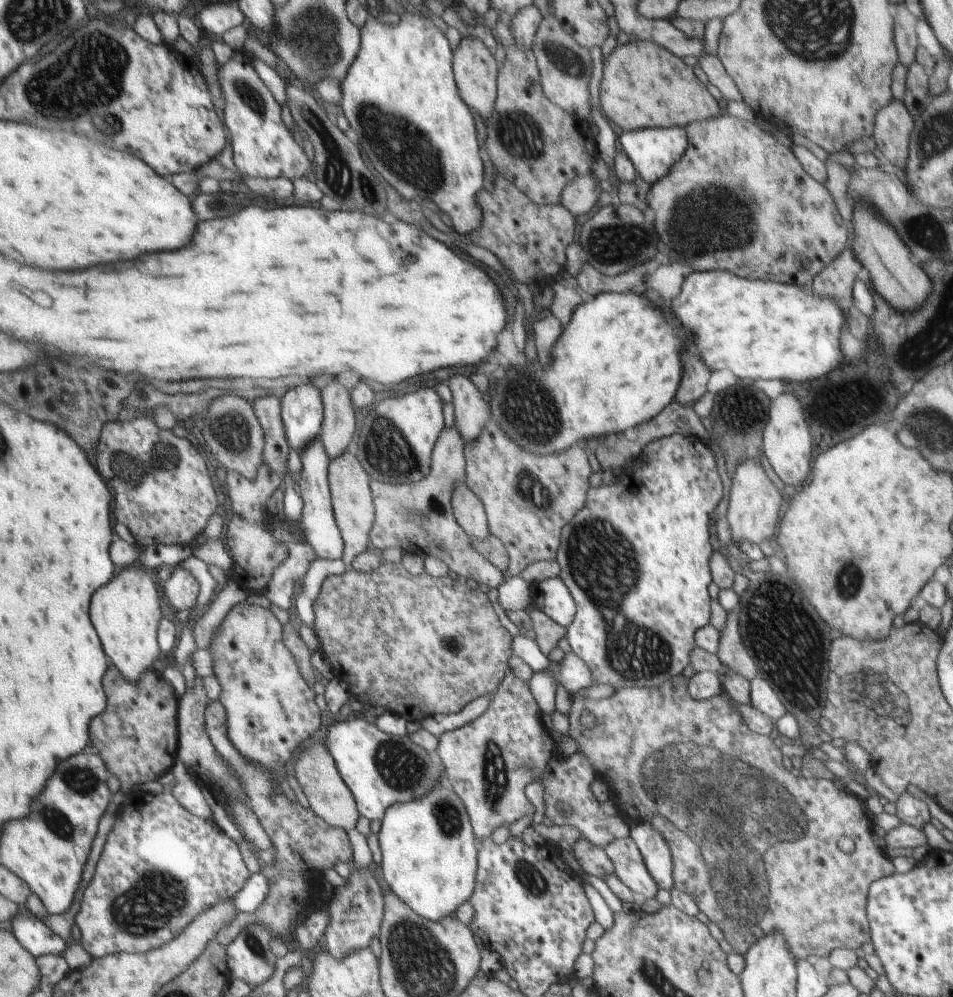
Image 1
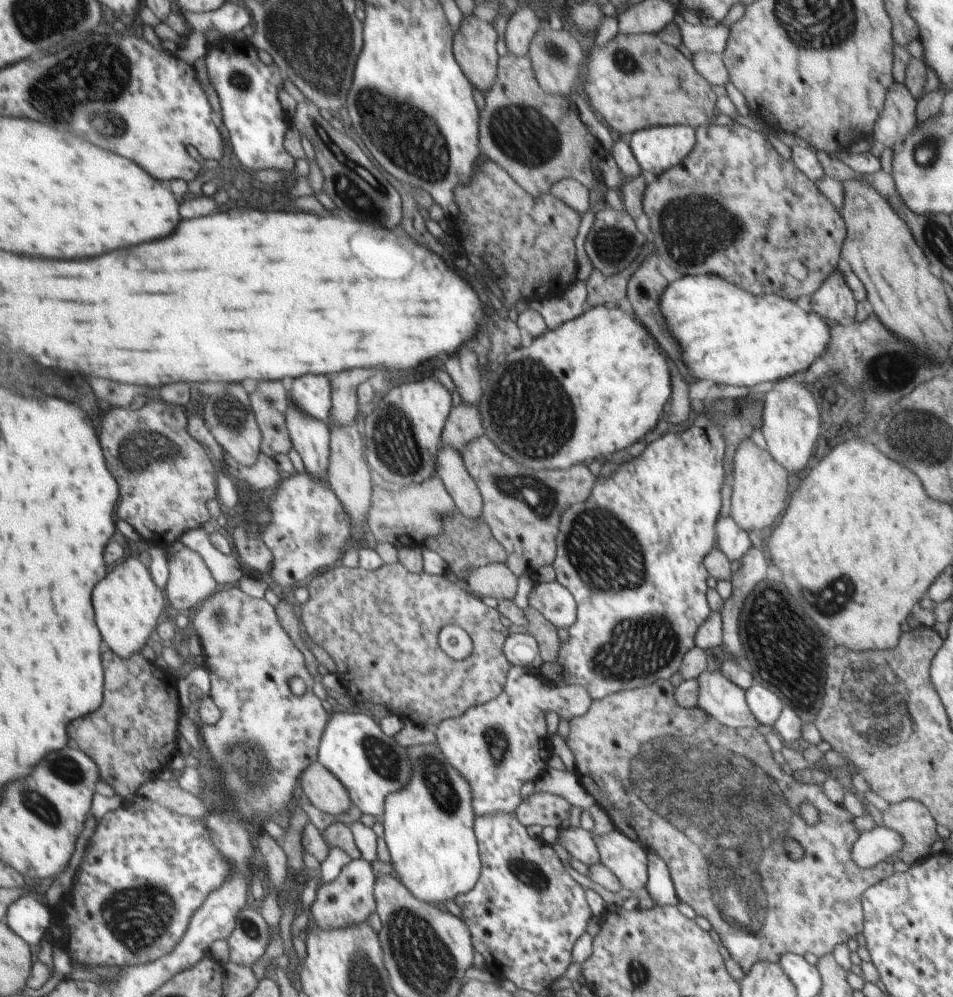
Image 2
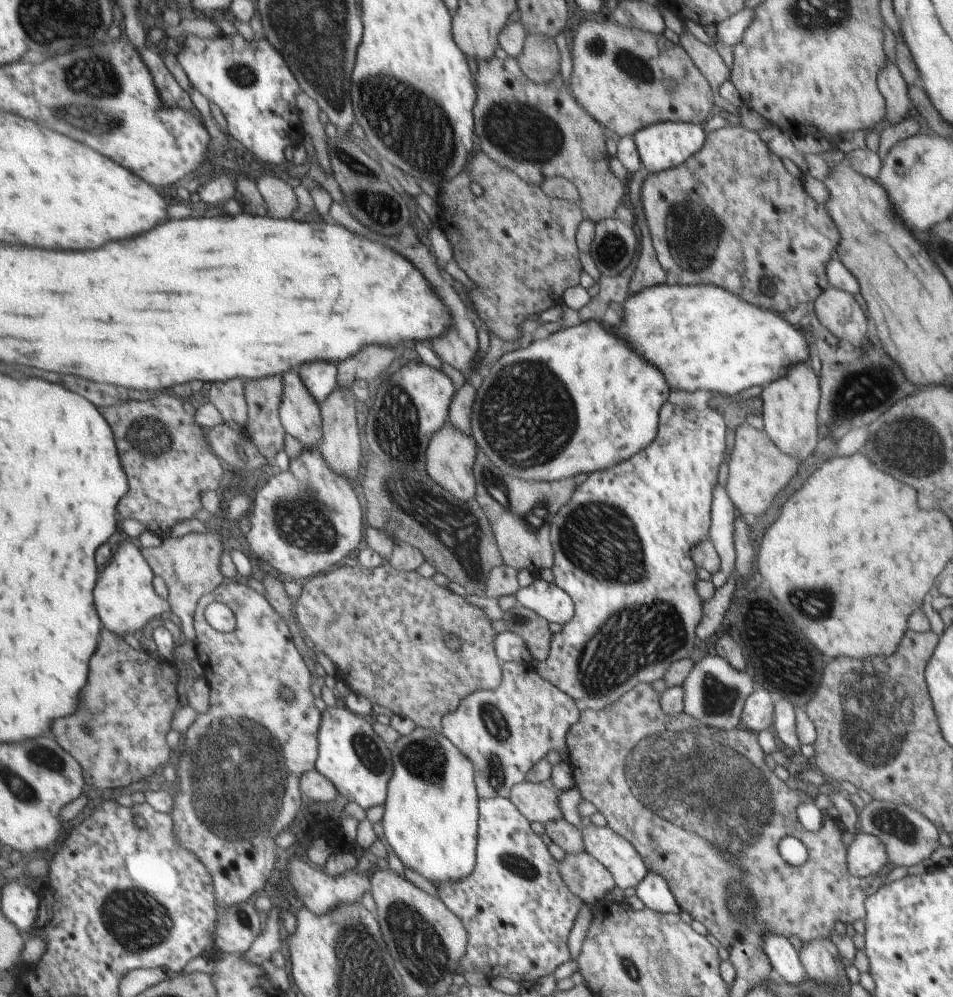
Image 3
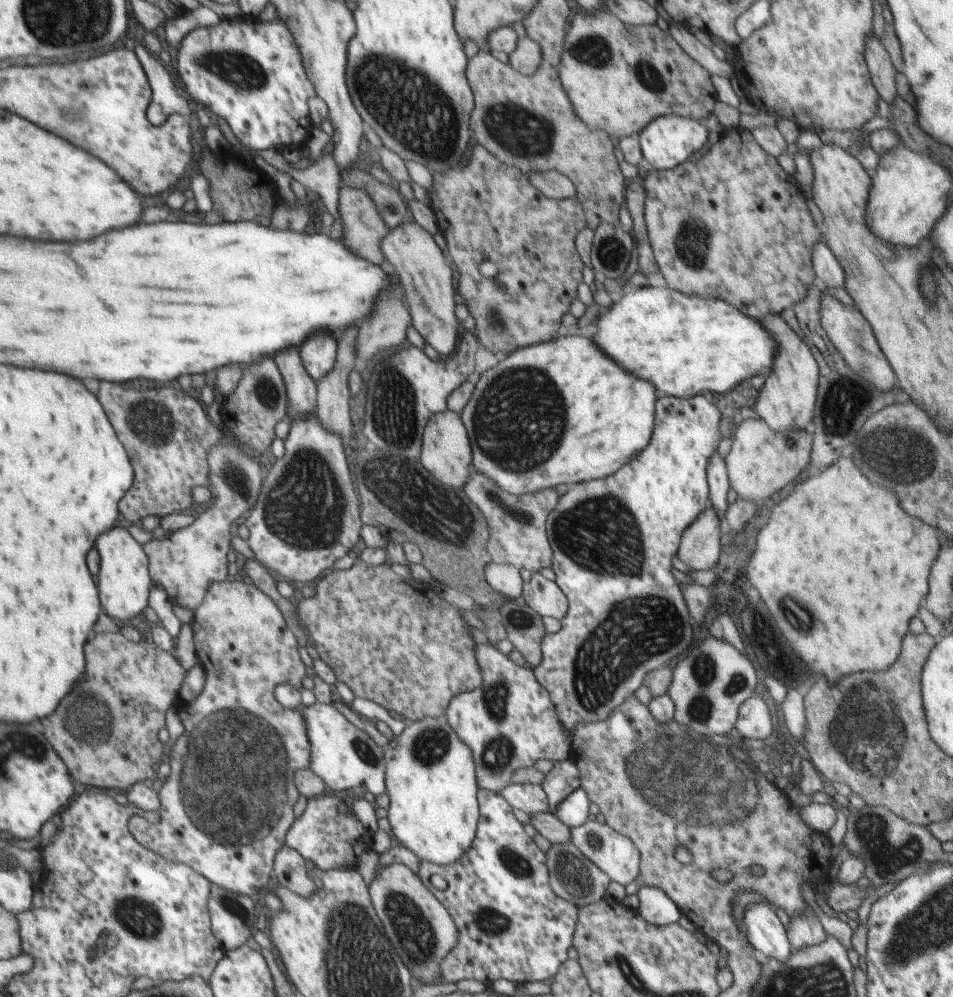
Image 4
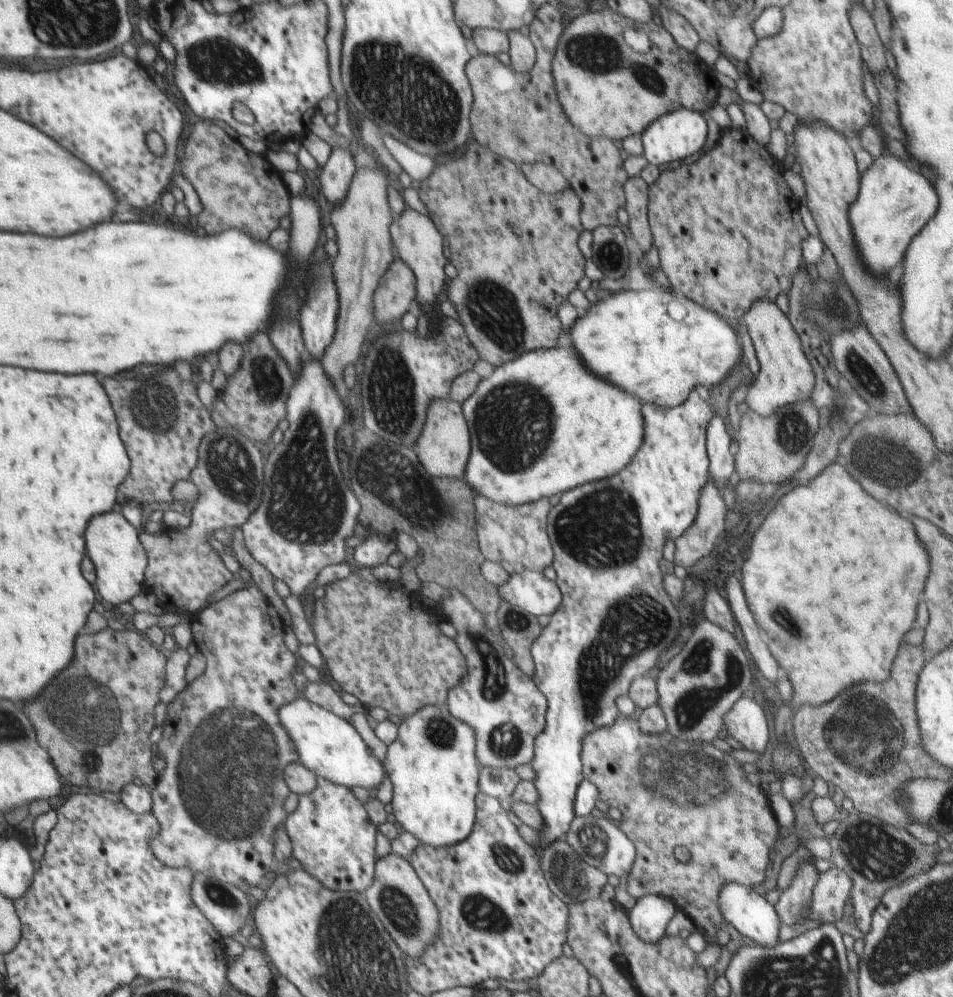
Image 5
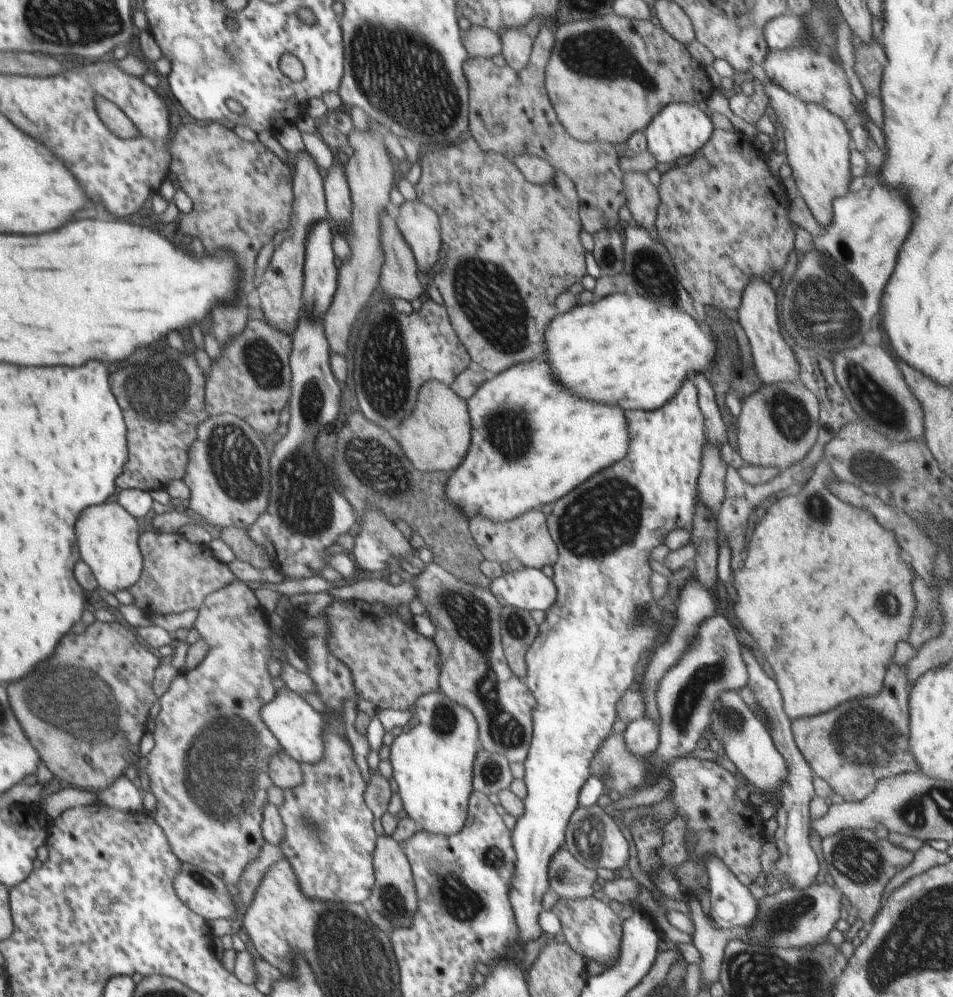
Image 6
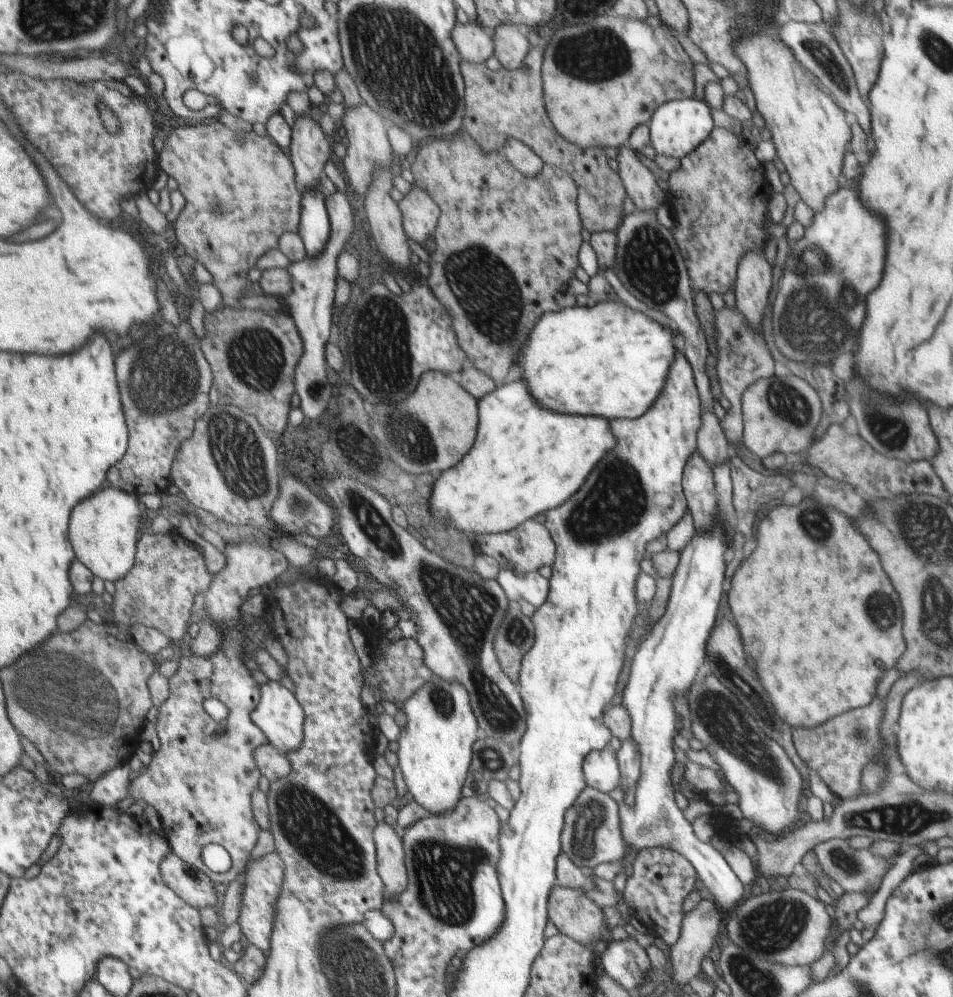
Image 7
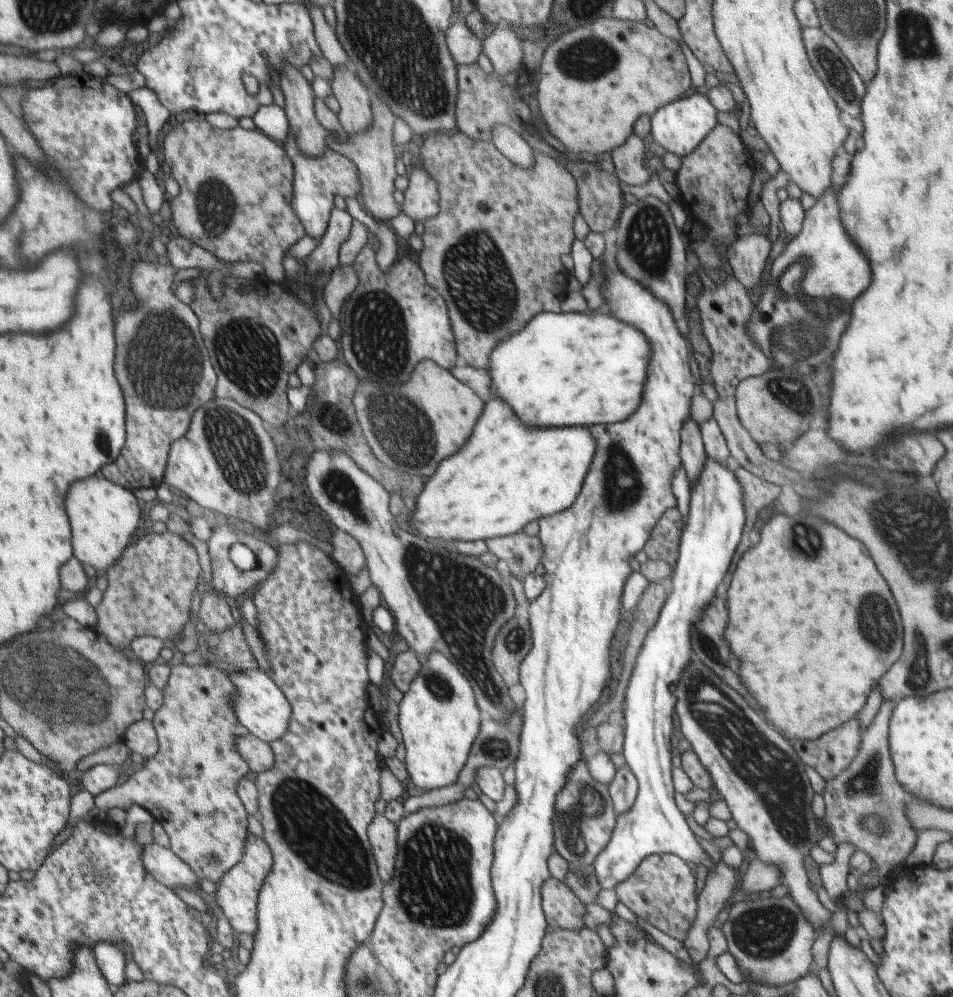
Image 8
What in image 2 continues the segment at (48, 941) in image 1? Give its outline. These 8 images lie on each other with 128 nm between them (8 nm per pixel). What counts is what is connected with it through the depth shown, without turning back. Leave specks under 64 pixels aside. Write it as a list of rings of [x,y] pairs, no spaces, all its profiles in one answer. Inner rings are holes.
[[[26,891],[9,907],[6,922],[30,946],[39,945],[45,940],[51,913],[42,898]]]

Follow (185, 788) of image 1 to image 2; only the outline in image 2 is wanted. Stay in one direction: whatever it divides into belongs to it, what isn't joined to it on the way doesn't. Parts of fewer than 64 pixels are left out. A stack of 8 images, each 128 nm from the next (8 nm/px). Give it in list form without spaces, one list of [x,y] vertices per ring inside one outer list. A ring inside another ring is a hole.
[[[158,777],[145,782],[135,792],[135,796],[143,796],[180,815],[192,816],[202,821],[209,812],[207,804],[201,798],[197,798],[195,793],[185,791],[180,787],[171,787]]]

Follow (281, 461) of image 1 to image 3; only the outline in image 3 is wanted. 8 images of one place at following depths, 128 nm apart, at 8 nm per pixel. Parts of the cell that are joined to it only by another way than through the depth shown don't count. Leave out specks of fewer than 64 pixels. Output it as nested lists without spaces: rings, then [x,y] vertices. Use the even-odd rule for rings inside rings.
[[[281,375],[249,379],[245,385],[249,413],[245,432],[249,440],[253,441],[253,444],[268,458],[269,462],[273,462],[275,456],[281,452],[285,434],[288,433],[280,417],[280,408],[284,402],[284,388],[284,377]]]

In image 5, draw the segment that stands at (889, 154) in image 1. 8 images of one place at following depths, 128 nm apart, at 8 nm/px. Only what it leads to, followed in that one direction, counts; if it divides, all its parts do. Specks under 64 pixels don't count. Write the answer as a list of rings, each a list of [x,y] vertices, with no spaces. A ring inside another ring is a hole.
[[[853,3],[852,7],[848,8],[848,19],[860,45],[860,58],[866,64],[867,72],[871,76],[878,75],[886,67],[885,56],[882,42],[876,28],[873,28],[867,10],[861,3]]]

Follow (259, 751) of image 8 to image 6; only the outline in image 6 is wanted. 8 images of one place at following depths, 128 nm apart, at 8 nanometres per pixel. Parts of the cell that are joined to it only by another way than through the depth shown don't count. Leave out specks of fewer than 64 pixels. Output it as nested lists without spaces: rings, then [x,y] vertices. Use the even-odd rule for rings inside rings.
[[[281,751],[270,758],[269,776],[277,788],[292,789],[304,783],[303,765]]]

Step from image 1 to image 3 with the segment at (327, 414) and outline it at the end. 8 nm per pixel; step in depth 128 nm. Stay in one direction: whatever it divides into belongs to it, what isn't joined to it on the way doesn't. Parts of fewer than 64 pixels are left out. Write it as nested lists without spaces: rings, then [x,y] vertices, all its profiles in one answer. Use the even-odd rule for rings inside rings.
[[[365,346],[357,356],[351,356],[349,360],[343,360],[339,364],[338,382],[339,387],[352,388],[354,380],[373,380],[377,378],[393,360],[393,356],[403,350],[401,346]]]

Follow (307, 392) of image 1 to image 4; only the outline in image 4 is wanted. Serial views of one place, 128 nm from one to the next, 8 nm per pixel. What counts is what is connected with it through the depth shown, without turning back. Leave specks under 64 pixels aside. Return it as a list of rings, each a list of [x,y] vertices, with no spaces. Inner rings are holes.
[[[327,332],[315,334],[305,342],[301,354],[305,356],[304,365],[308,368],[311,376],[318,382],[335,366],[337,340]]]

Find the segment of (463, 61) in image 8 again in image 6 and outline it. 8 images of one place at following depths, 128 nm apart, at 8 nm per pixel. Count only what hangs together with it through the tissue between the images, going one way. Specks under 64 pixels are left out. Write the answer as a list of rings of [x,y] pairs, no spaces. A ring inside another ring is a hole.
[[[470,25],[464,31],[463,45],[470,58],[490,59],[500,53],[498,34],[479,25]]]

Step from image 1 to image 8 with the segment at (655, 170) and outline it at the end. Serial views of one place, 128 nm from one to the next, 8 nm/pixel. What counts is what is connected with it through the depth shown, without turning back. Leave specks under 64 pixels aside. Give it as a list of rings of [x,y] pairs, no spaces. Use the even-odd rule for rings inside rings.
[[[697,91],[689,93],[689,96],[682,96],[672,103],[666,104],[659,111],[650,116],[650,134],[648,140],[654,140],[667,152],[671,152],[680,158],[695,150],[705,135],[715,127],[717,112],[711,102]]]

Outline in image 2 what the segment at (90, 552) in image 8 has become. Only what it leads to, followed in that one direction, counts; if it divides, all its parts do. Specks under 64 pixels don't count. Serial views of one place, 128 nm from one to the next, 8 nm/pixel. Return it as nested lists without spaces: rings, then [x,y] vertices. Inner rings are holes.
[[[127,557],[124,562],[113,567],[105,580],[97,584],[97,592],[93,594],[97,624],[105,636],[107,646],[125,658],[143,650],[153,630],[157,630],[163,610],[167,610],[165,595],[151,576],[149,568],[139,558]]]

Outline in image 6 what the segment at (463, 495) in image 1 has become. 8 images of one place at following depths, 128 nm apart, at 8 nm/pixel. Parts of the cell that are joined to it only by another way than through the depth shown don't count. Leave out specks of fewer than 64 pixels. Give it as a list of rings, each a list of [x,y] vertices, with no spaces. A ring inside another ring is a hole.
[[[428,380],[419,388],[416,398],[415,407],[412,408],[410,415],[405,417],[399,423],[398,435],[393,438],[397,441],[404,457],[420,471],[434,474],[446,473],[448,474],[460,466],[463,462],[464,456],[471,448],[471,418],[469,416],[467,400],[459,396],[450,385],[443,384],[441,381]]]

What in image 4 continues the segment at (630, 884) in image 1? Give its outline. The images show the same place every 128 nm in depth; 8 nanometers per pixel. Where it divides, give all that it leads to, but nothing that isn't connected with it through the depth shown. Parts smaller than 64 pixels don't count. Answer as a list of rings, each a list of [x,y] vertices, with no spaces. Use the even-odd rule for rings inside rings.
[[[587,819],[583,824],[571,828],[569,841],[587,860],[602,870],[610,880],[623,886],[634,882],[639,870],[640,854],[630,838],[614,831],[607,823],[601,824],[595,820]]]

